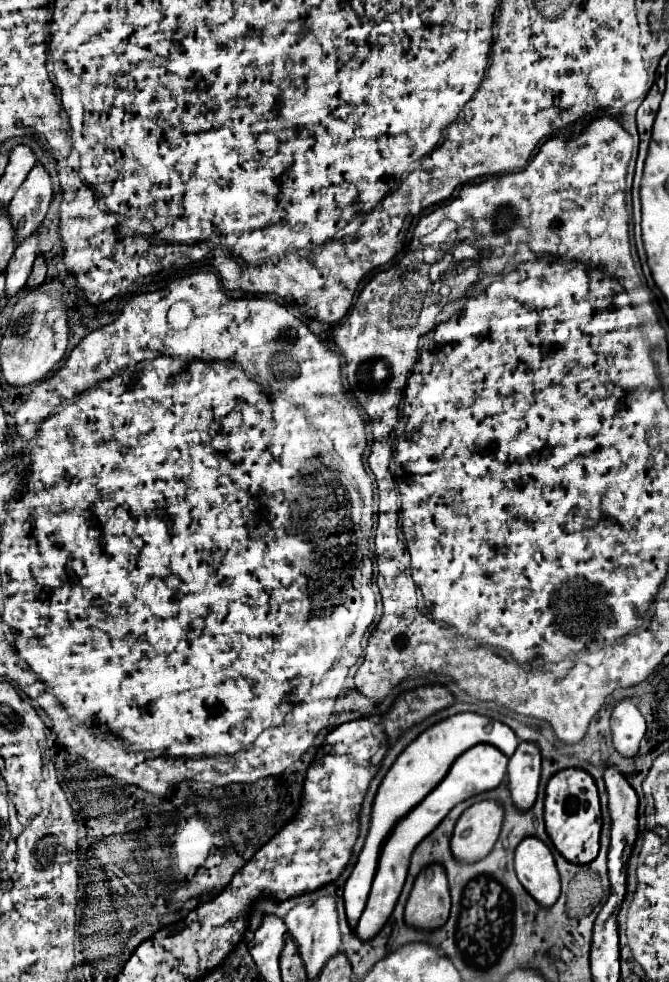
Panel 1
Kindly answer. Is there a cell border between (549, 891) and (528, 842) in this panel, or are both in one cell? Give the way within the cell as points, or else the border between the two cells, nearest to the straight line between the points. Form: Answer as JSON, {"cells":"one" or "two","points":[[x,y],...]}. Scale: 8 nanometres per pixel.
{"cells":"one","points":[[525,853]]}

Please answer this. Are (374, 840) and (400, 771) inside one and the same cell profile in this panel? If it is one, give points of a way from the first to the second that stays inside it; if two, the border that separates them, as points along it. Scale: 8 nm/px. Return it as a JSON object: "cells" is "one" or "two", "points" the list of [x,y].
{"cells":"one","points":[[387,806]]}

